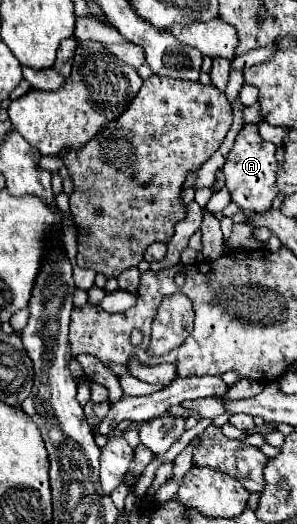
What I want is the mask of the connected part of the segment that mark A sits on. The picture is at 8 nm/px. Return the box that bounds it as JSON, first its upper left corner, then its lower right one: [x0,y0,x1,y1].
[224,124,278,212]

